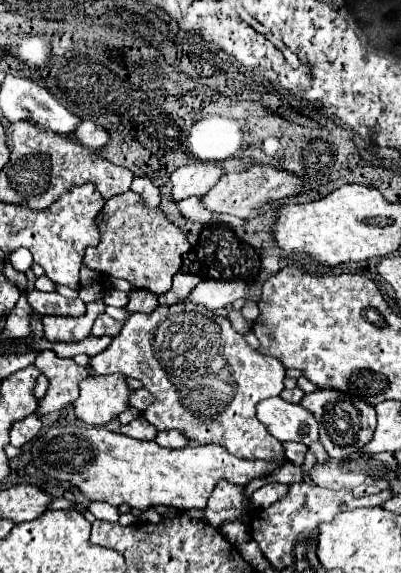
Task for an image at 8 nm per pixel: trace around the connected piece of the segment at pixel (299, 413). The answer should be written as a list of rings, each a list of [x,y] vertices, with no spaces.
[[[280,397],[264,399],[256,405],[256,415],[268,433],[280,441],[298,441],[312,445],[318,439],[318,423],[314,415],[300,405]]]

